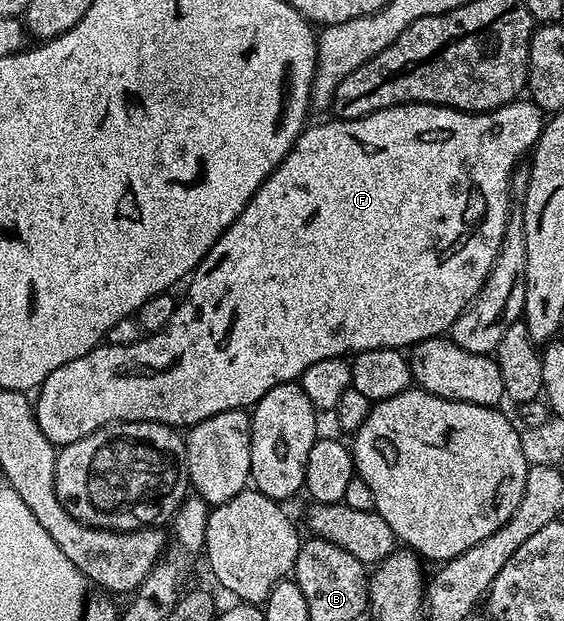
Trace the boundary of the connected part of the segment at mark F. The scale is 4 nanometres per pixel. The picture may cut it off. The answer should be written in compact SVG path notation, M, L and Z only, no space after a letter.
M516 98L510 104L496 108L494 112L459 112L455 108L445 108L441 104L398 104L392 108L371 112L360 120L331 118L328 124L312 123L304 128L303 133L297 138L297 142L291 148L291 153L279 163L279 167L273 170L273 174L267 176L266 182L256 190L253 198L245 206L245 210L241 210L241 214L225 229L221 234L221 238L217 238L217 242L209 250L209 254L205 254L203 261L195 267L195 271L189 277L191 285L187 288L187 300L180 299L176 303L173 318L169 318L169 322L161 331L144 335L136 344L130 344L129 346L113 346L112 344L104 343L81 358L73 358L73 362L65 362L65 366L57 366L57 370L53 370L53 374L49 374L49 378L45 378L45 382L40 384L37 389L39 397L34 397L33 400L35 419L38 420L41 426L41 434L45 434L45 438L49 438L51 444L62 446L77 442L81 438L93 434L98 428L104 428L106 424L117 424L128 420L152 420L158 424L170 424L172 428L179 430L184 426L201 422L205 418L213 418L213 414L221 414L234 408L250 409L258 400L265 398L265 394L269 394L269 390L273 390L273 386L281 386L282 384L298 381L300 376L305 374L305 370L308 370L309 366L313 366L315 362L321 362L322 359L347 358L356 352L381 350L382 348L407 350L421 343L422 340L434 340L450 333L453 322L457 322L457 318L462 312L470 309L472 302L475 300L475 295L481 290L487 280L487 276L491 272L491 267L495 264L497 254L501 250L501 242L503 241L503 235L507 229L507 221L509 219L507 192L509 193L512 173L514 173L516 168L520 167L522 160L519 159L523 155L524 159L534 149L540 134L543 132L544 123L545 113L543 109L530 98Z

